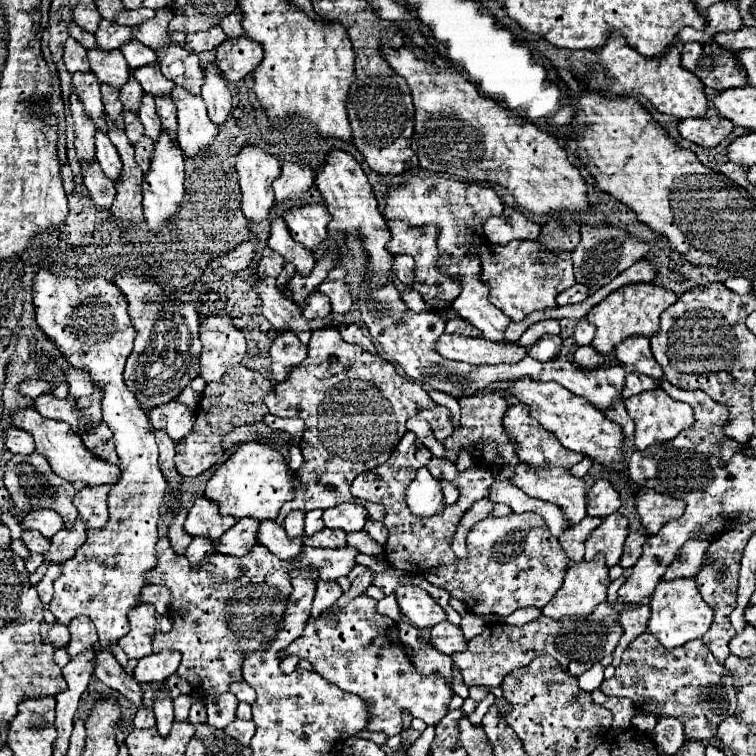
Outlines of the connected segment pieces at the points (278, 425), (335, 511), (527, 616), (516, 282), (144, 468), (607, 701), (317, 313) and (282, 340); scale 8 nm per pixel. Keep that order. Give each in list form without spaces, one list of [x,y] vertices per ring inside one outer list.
[[[267,414],[267,416],[263,416],[263,422],[267,426],[271,426],[273,430],[289,432],[293,438],[301,438],[301,434],[303,434],[303,420],[301,418],[279,418],[279,416]]]
[[[339,504],[333,508],[327,508],[323,512],[323,522],[327,528],[341,528],[345,532],[363,530],[367,522],[367,510],[359,504]]]
[[[517,610],[515,614],[509,614],[507,618],[499,618],[505,624],[515,624],[515,626],[523,626],[525,622],[531,622],[535,618],[541,616],[541,610]]]
[[[513,240],[505,246],[481,244],[477,254],[481,258],[481,278],[487,282],[490,302],[501,308],[505,316],[509,316],[513,322],[521,322],[527,314],[535,310],[555,308],[557,294],[575,284],[571,256],[553,256],[539,242]]]
[[[39,270],[33,282],[33,304],[37,324],[69,364],[87,372],[91,380],[103,386],[103,422],[111,428],[121,458],[119,468],[123,474],[107,498],[109,522],[103,530],[87,530],[87,542],[71,560],[63,562],[63,574],[53,582],[55,596],[49,604],[49,610],[61,624],[69,624],[71,614],[89,616],[97,628],[99,646],[111,650],[127,634],[127,614],[141,604],[141,590],[147,584],[145,576],[155,570],[157,518],[167,488],[157,462],[159,452],[151,422],[123,380],[123,366],[133,350],[135,328],[131,326],[123,292],[101,276],[83,280]]]
[[[599,688],[593,690],[591,696],[593,696],[593,702],[595,702],[595,704],[607,706],[607,708],[613,712],[613,728],[625,730],[625,728],[631,726],[631,718],[633,718],[631,706],[633,706],[633,704],[629,702],[629,698],[609,698],[609,696],[605,696]]]
[[[315,292],[307,298],[305,306],[301,308],[301,314],[303,318],[307,320],[315,320],[315,318],[325,318],[331,314],[331,304],[329,304],[329,298],[323,296],[321,292]]]
[[[279,332],[269,354],[275,382],[285,382],[289,372],[307,358],[307,346],[293,332]]]

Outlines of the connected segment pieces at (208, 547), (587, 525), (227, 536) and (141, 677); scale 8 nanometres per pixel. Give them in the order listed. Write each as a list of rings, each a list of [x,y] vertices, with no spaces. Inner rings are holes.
[[[201,536],[193,538],[193,542],[189,544],[189,548],[187,548],[187,552],[185,552],[187,560],[189,560],[193,566],[195,566],[197,562],[203,562],[203,558],[207,558],[207,556],[211,556],[211,554],[215,554],[215,546],[211,544],[209,538],[201,538]]]
[[[585,516],[579,524],[571,526],[569,530],[565,530],[565,534],[559,538],[563,550],[567,552],[567,556],[575,562],[583,560],[583,544],[587,540],[587,536],[597,528],[601,526],[603,518],[591,518],[591,516]]]
[[[249,516],[237,520],[237,524],[223,534],[223,538],[217,546],[217,552],[231,554],[231,556],[249,554],[251,546],[257,544],[257,538],[255,538],[257,530],[259,530],[259,520],[249,518]]]
[[[161,650],[155,654],[149,654],[137,662],[137,668],[133,672],[135,680],[141,684],[149,682],[163,682],[171,674],[175,674],[177,666],[181,662],[181,654],[175,650]]]

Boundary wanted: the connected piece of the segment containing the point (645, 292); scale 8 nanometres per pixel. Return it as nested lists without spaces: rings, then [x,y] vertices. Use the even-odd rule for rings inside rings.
[[[631,284],[625,288],[615,290],[611,296],[607,296],[603,302],[599,302],[589,314],[587,320],[597,326],[593,348],[599,354],[613,356],[615,348],[629,336],[645,336],[651,338],[659,332],[659,316],[663,310],[673,306],[677,302],[677,296],[671,290],[665,290],[655,284]]]

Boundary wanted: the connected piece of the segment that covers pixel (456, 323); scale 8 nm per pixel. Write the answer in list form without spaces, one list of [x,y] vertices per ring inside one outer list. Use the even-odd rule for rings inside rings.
[[[449,320],[447,324],[445,324],[445,332],[449,334],[463,334],[463,336],[481,336],[481,332],[475,328],[475,326],[471,326],[469,322],[465,322],[465,320]]]

